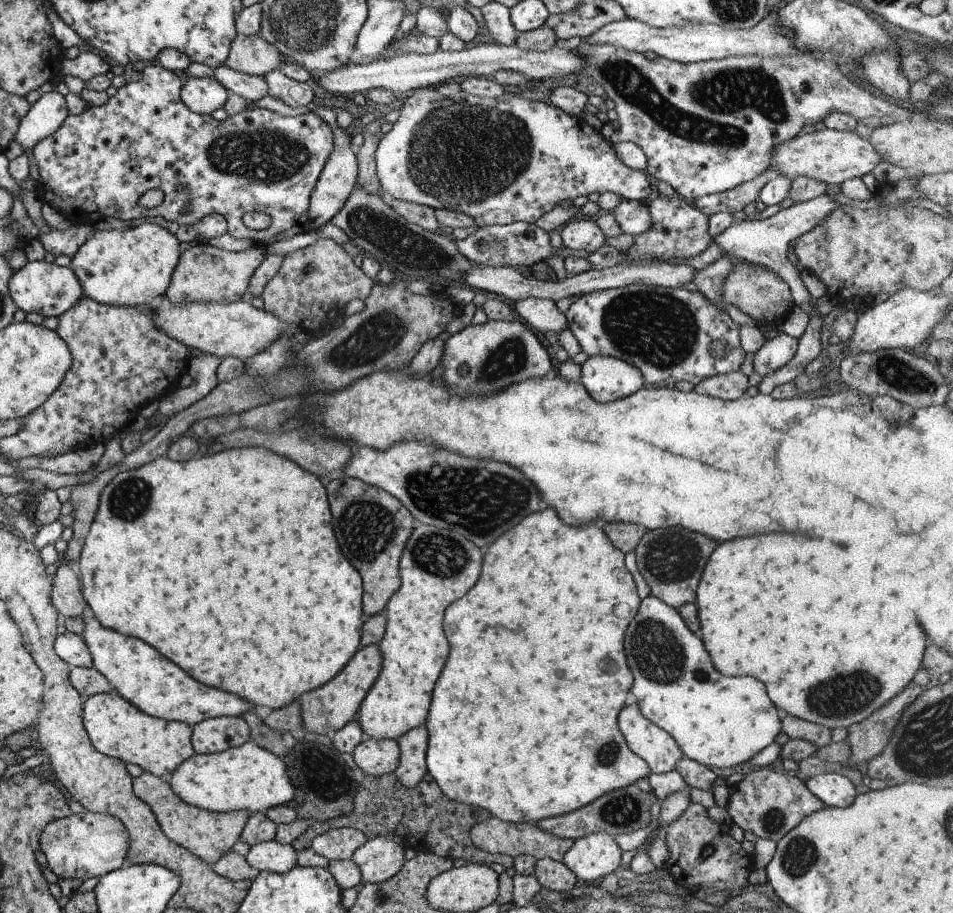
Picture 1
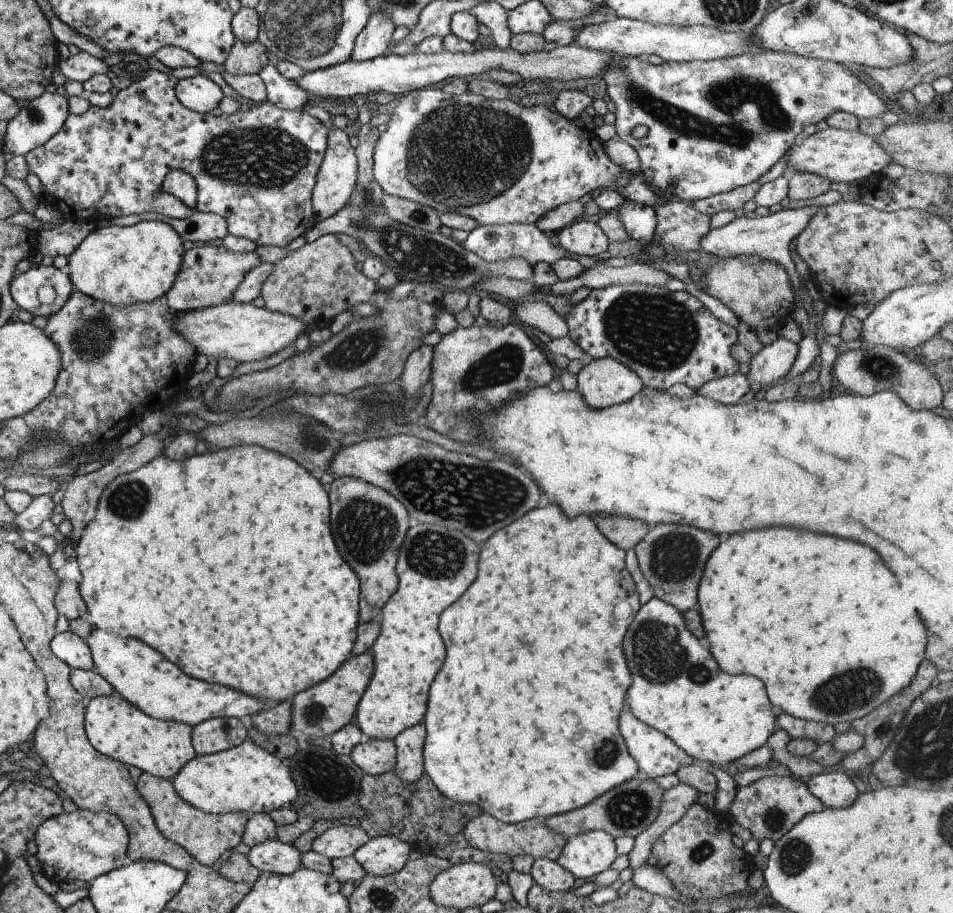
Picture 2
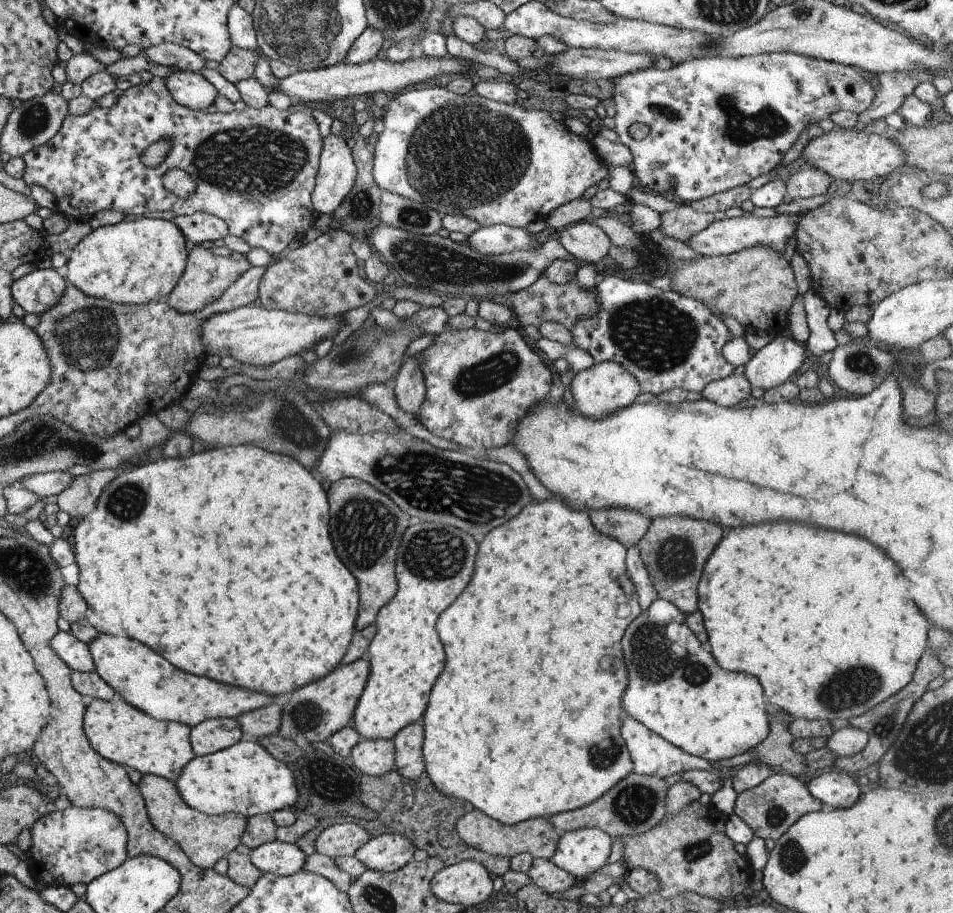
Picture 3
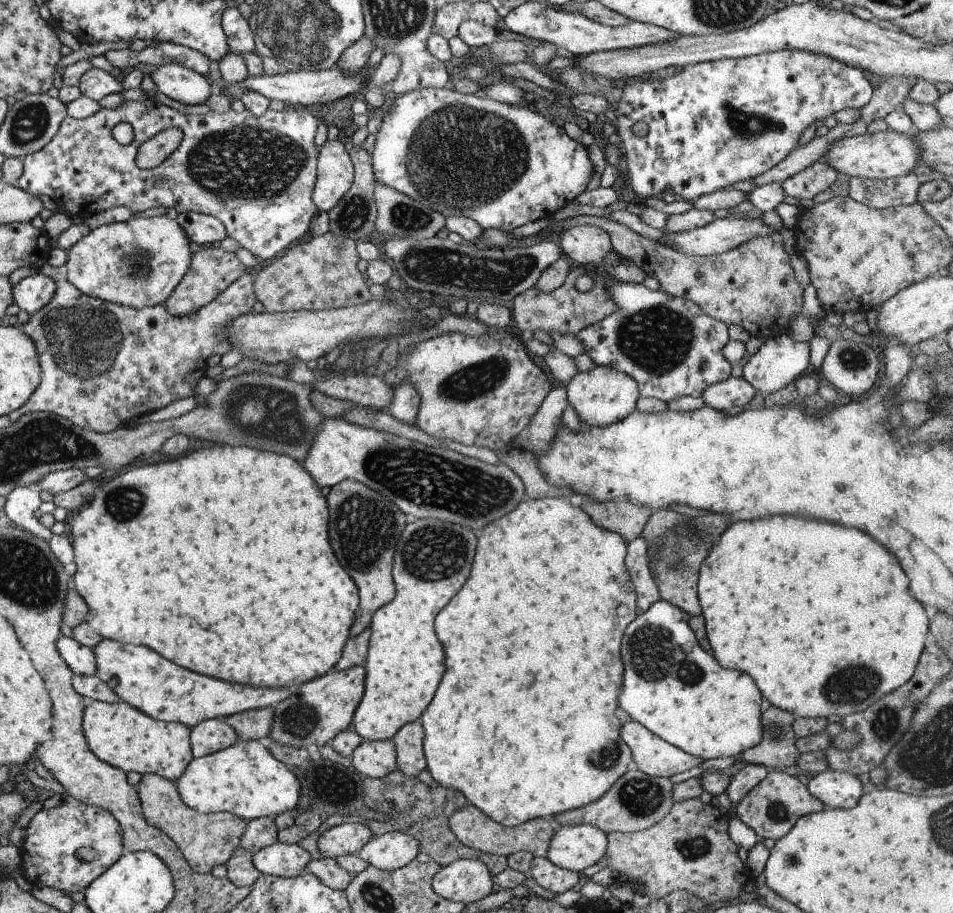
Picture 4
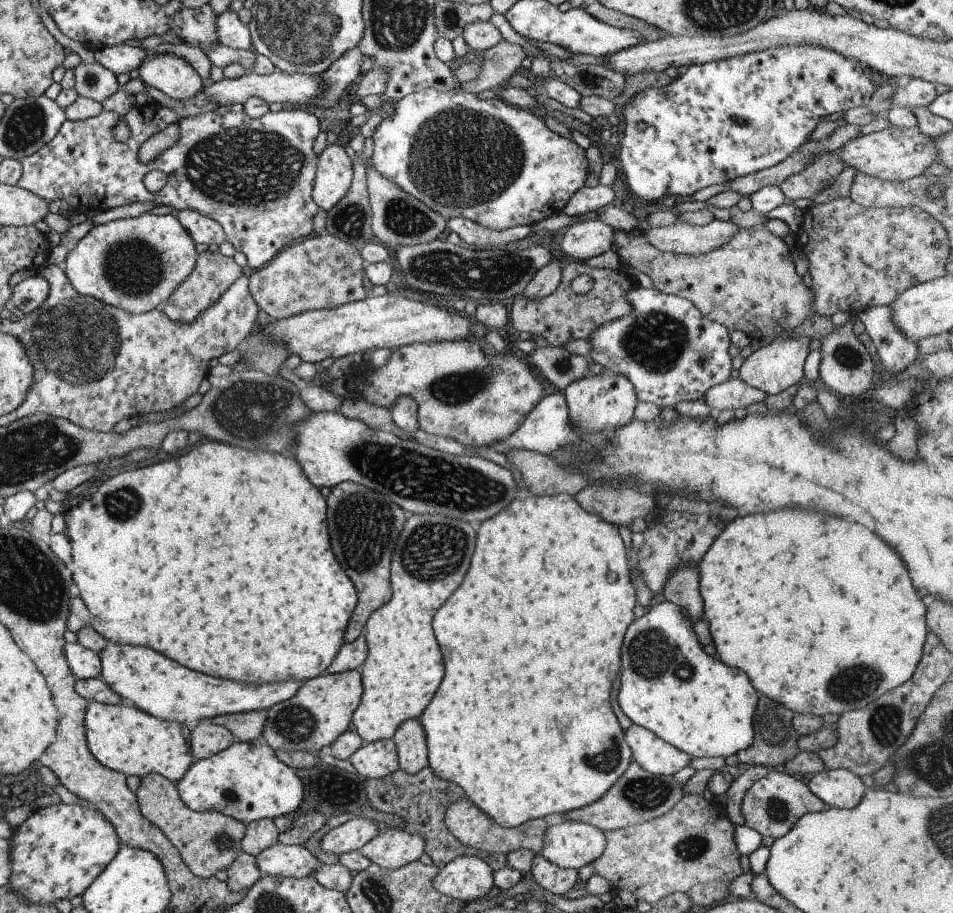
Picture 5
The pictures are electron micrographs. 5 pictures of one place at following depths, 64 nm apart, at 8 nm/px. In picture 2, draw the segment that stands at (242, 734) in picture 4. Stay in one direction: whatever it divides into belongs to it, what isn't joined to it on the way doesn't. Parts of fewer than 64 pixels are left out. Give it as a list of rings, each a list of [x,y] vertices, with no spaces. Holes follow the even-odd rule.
[[[289,700],[277,703],[270,710],[261,712],[257,716],[245,719],[247,726],[255,727],[265,734],[284,734],[290,732],[291,705]]]

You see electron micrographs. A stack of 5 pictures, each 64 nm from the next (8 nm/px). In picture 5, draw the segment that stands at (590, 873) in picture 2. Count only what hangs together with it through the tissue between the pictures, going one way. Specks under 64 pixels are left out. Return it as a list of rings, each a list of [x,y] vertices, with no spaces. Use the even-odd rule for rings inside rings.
[[[563,821],[548,826],[540,854],[562,869],[591,864],[605,850],[604,833],[595,826],[577,821]]]

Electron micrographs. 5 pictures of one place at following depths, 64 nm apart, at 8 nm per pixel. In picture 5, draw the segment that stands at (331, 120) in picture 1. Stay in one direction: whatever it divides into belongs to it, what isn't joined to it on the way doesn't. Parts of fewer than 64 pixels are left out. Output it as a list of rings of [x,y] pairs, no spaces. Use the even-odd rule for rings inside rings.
[[[325,145],[316,156],[316,171],[312,186],[312,199],[319,209],[328,211],[347,192],[352,181],[352,162],[343,147]]]

